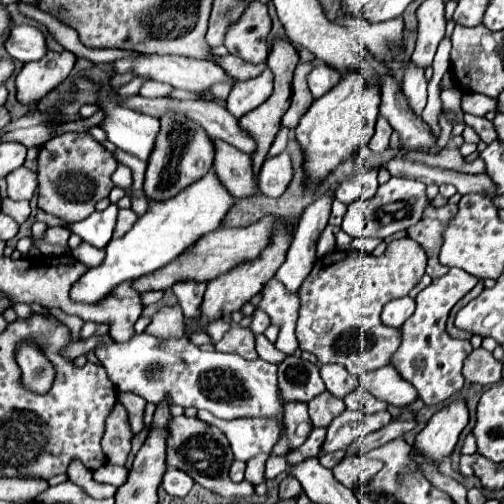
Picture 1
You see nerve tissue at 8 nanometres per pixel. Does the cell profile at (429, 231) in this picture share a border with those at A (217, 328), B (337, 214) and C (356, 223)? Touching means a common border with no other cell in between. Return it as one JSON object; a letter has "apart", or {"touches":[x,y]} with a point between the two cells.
{"A":"apart","B":"apart","C":{"touches":[421,219]}}

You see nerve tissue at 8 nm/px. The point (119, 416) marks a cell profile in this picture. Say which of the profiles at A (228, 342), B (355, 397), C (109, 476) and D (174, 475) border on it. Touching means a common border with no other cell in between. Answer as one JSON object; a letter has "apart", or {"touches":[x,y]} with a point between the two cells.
{"A":"apart","B":"apart","C":{"touches":[116,464]},"D":"apart"}

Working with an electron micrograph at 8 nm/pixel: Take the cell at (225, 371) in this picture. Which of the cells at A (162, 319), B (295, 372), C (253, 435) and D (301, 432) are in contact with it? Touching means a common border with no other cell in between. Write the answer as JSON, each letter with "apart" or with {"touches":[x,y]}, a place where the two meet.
{"A":{"touches":[163,340]},"B":{"touches":[278,385]},"C":{"touches":[242,417]},"D":{"touches":[283,418]}}

